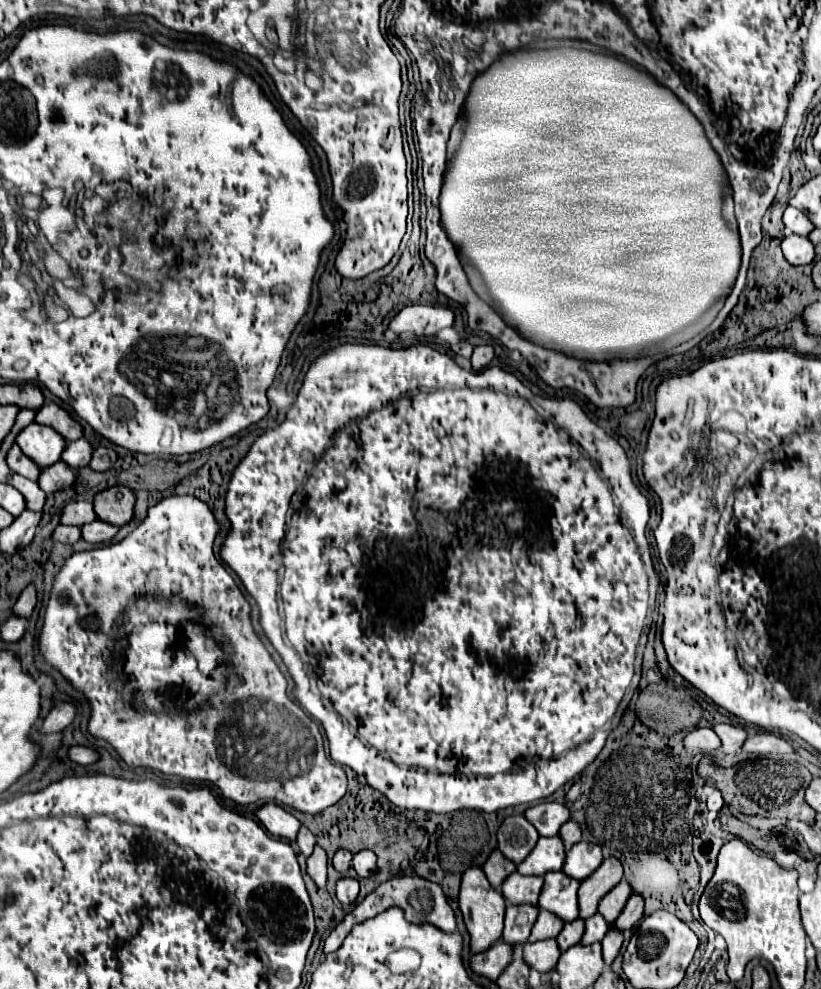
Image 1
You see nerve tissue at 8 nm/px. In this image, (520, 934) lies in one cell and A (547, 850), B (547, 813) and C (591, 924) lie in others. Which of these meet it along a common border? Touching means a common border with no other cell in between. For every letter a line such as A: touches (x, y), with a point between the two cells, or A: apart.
A: apart
B: apart
C: apart

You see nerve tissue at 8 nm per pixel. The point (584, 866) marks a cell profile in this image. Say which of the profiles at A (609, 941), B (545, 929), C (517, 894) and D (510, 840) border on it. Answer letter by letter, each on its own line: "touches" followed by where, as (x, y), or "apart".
A: apart
B: apart
C: apart
D: apart

